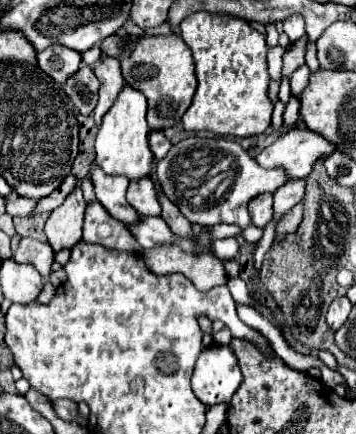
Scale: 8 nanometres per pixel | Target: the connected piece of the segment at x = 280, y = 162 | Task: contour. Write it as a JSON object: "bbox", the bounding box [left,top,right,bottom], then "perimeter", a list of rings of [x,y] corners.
{"bbox":[256,128,336,180],"perimeter":[[[308,128],[290,130],[274,144],[256,154],[256,162],[262,168],[282,168],[292,180],[310,174],[314,160],[332,154],[336,148],[326,138],[310,132]]]}

